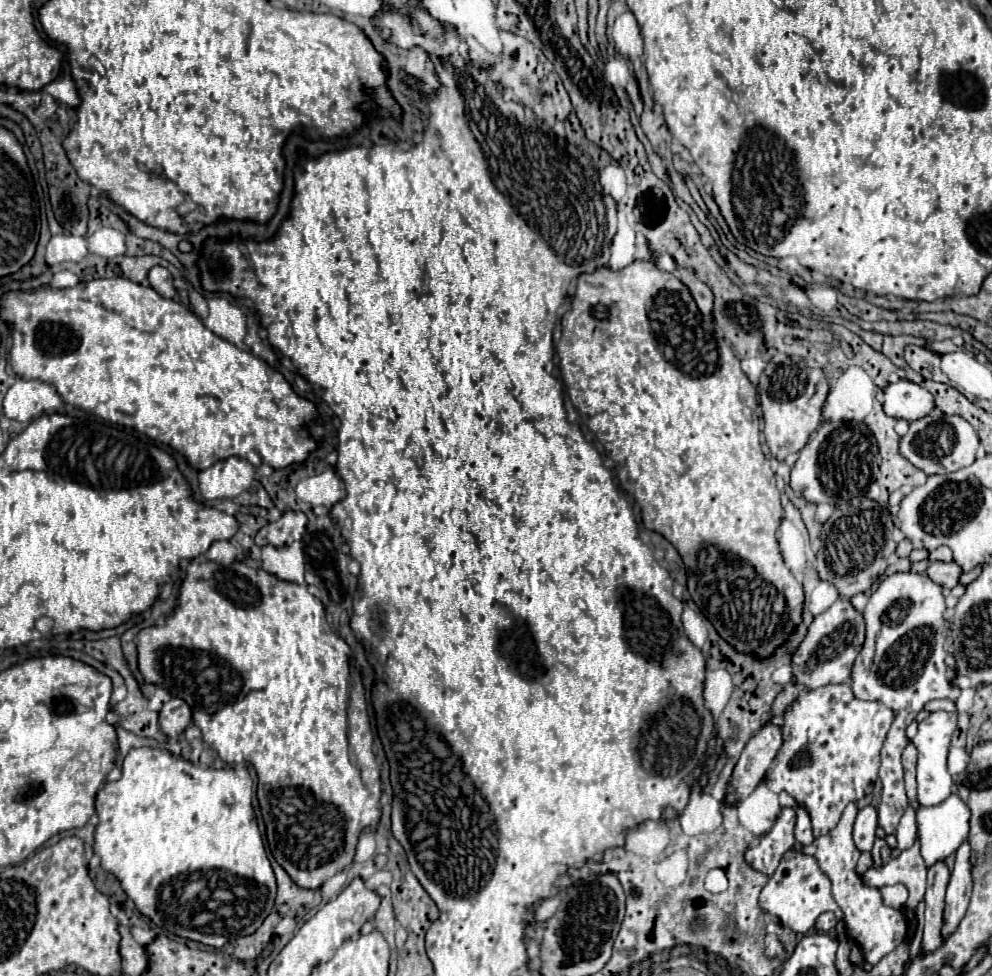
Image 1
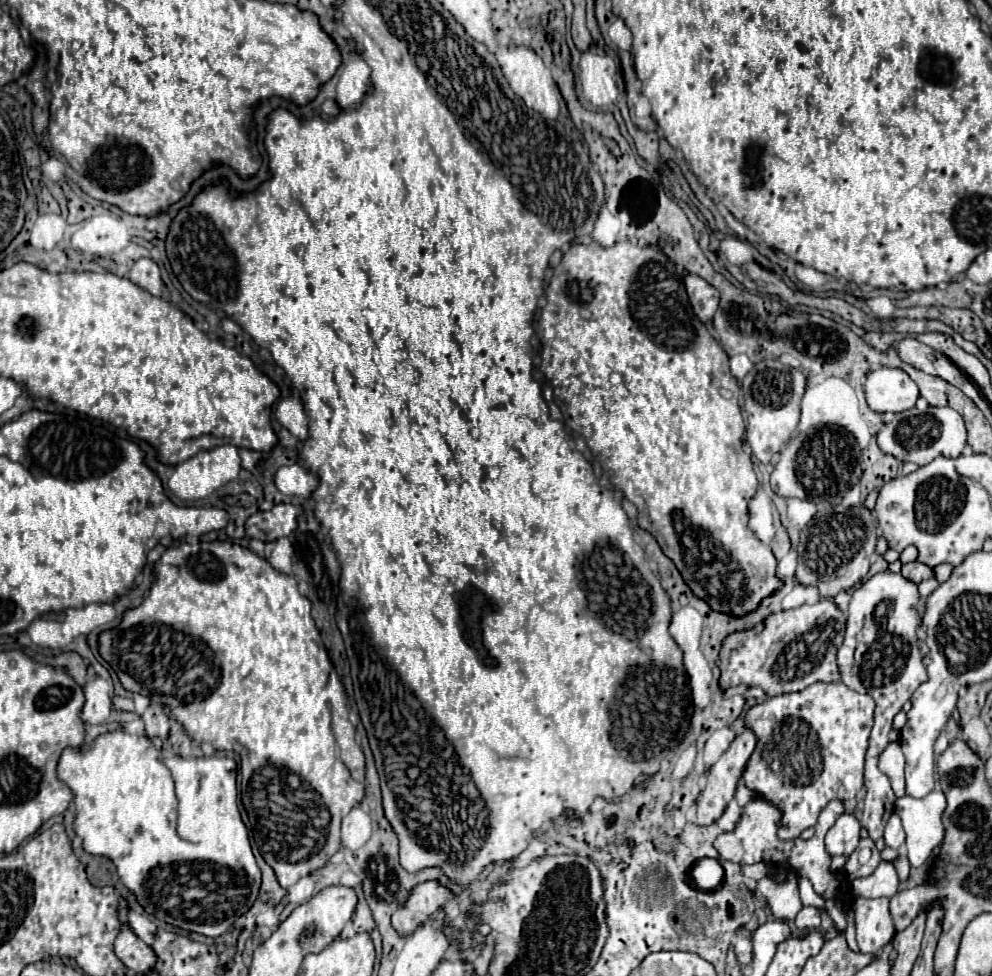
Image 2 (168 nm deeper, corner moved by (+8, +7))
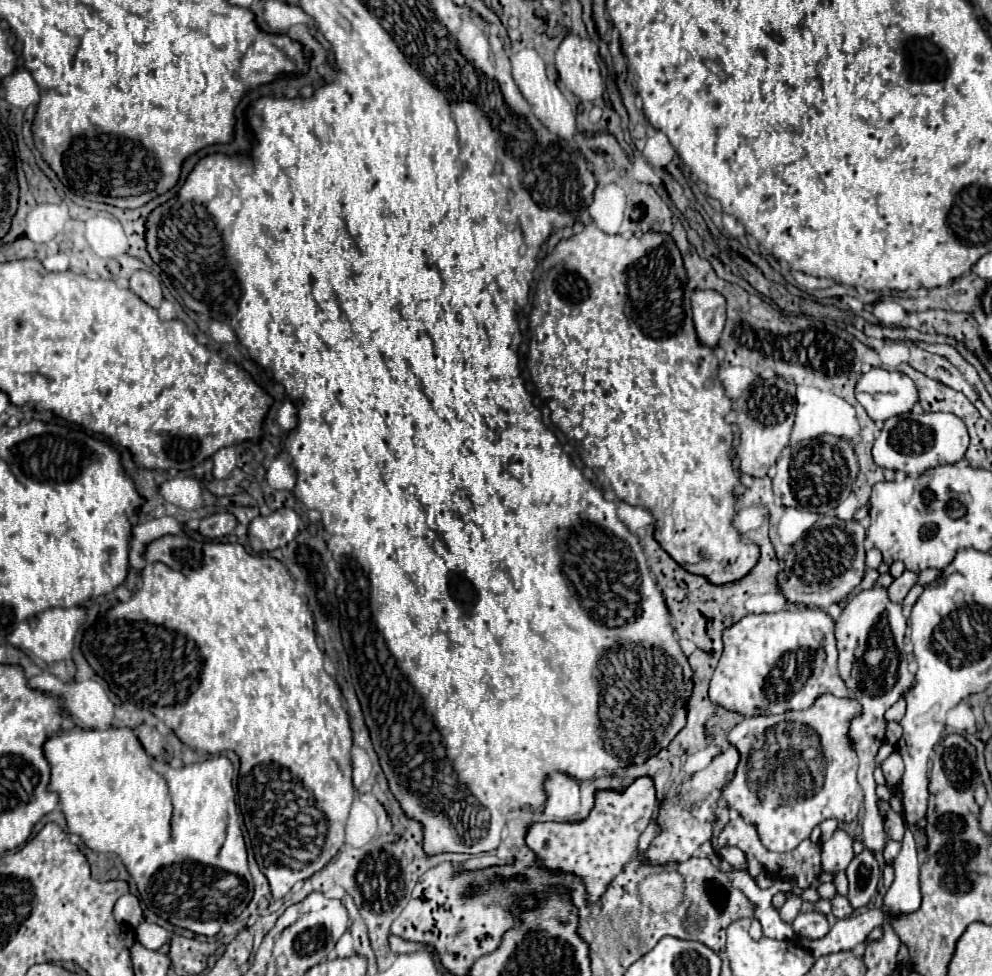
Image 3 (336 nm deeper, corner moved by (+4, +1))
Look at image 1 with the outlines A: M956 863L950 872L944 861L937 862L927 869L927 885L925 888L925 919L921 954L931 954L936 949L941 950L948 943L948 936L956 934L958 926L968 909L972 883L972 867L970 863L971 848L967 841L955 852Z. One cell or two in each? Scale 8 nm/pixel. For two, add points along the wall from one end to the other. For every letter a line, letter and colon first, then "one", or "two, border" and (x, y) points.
A: two, border (951, 872), (945, 889), (940, 929), (941, 938), (944, 943)

